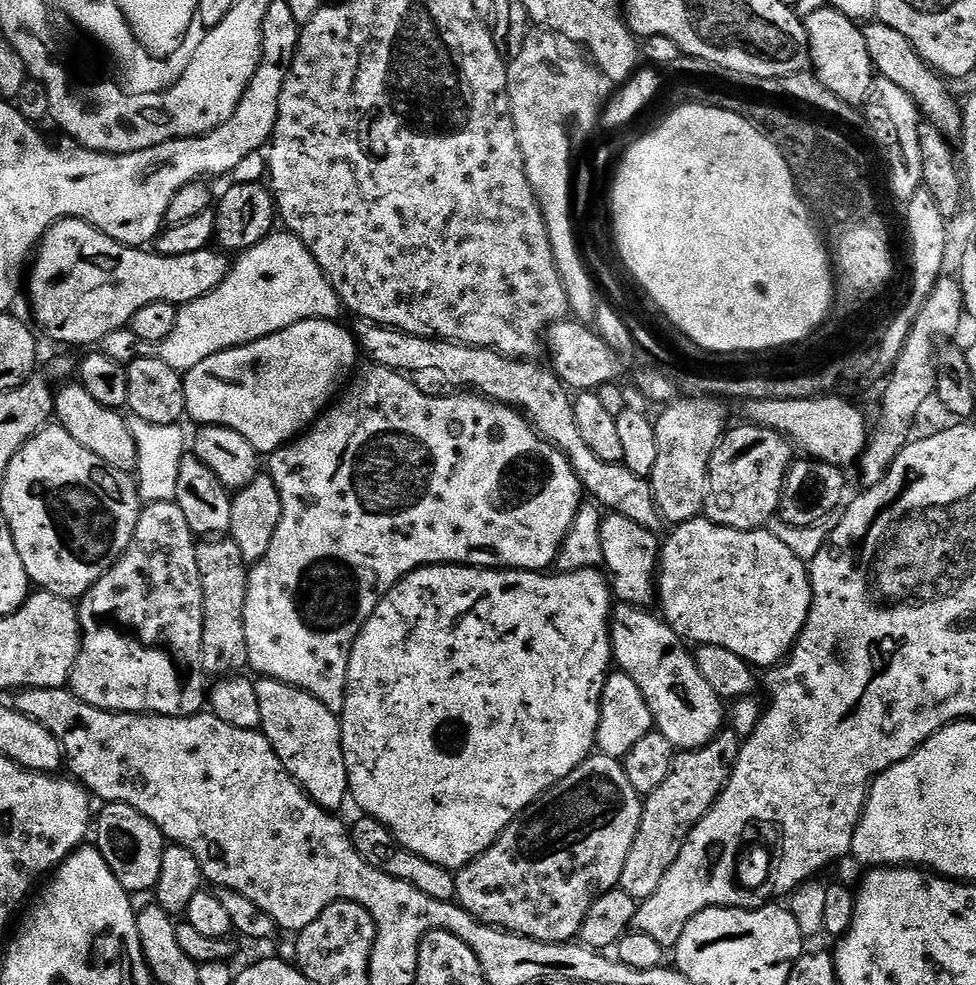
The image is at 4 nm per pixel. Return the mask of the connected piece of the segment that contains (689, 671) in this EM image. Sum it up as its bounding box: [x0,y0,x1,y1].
[610,603,726,750]

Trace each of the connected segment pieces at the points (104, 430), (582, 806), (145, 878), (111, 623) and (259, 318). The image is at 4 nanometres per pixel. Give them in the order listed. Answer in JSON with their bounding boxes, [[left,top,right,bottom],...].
[[54,382,137,474],[455,754,643,944],[94,803,166,891],[70,500,206,716],[158,230,342,374]]

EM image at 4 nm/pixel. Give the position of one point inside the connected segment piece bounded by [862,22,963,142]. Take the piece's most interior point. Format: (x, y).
(893, 56)

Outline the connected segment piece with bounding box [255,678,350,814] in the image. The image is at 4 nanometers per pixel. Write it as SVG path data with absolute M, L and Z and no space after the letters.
M260 678L255 686L260 707L259 731L272 743L274 754L278 754L282 766L319 808L339 813L344 799L347 801L350 796L339 715L326 710L318 698L289 684Z

